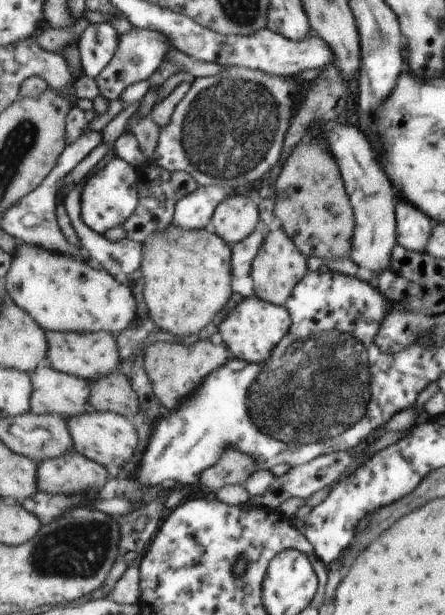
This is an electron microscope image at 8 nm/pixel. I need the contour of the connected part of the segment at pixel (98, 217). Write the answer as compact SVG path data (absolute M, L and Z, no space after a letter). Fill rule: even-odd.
M114 155L103 167L87 177L81 195L81 214L86 225L103 234L109 229L124 225L137 211L141 186L139 171L125 159Z

